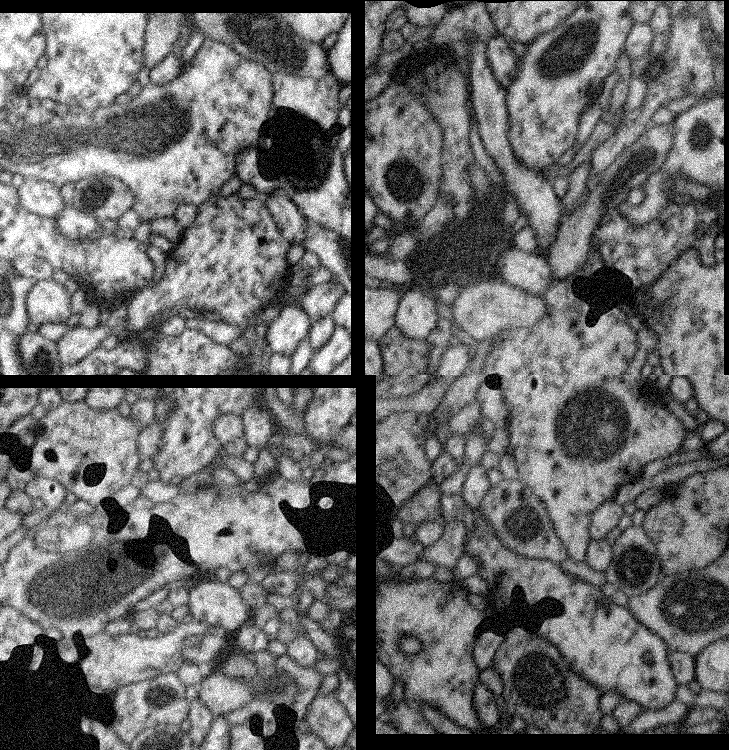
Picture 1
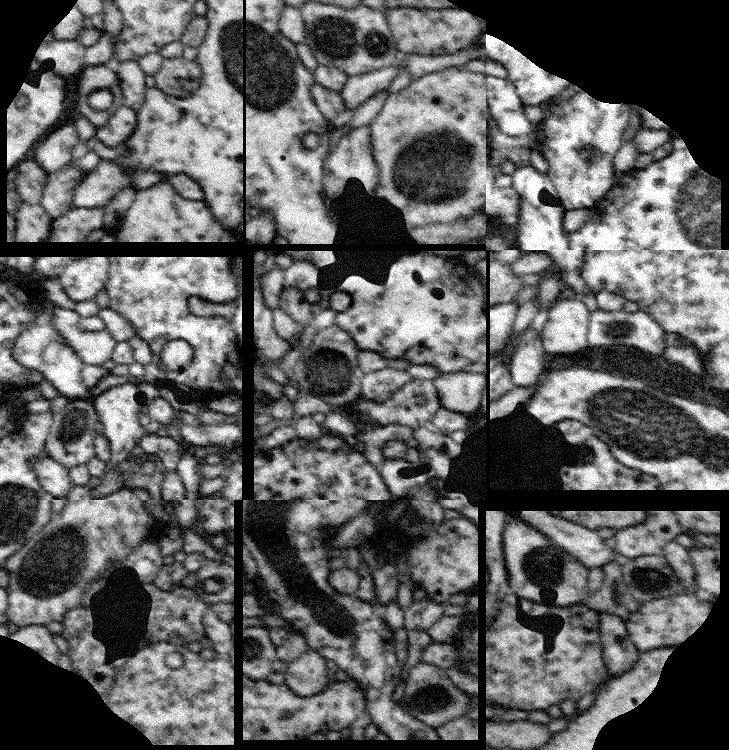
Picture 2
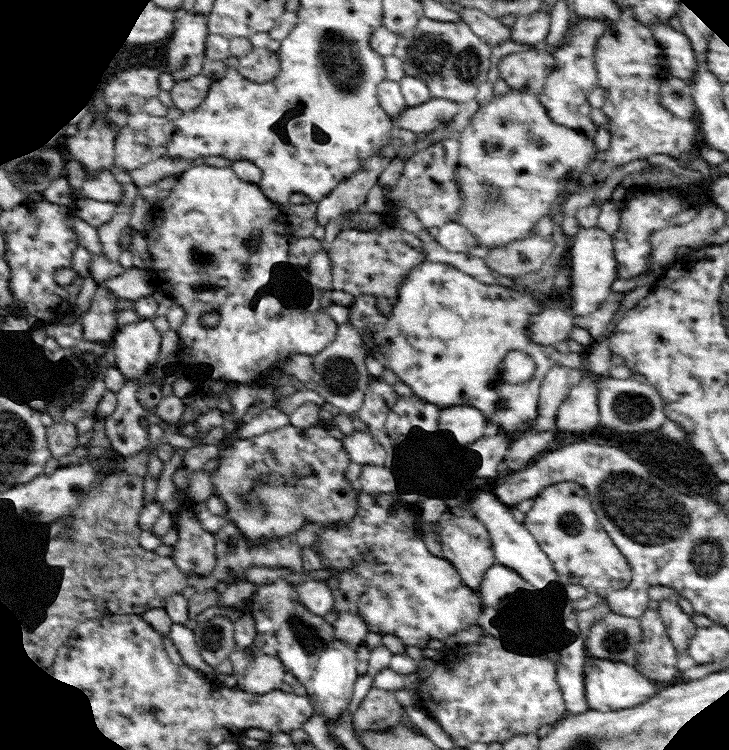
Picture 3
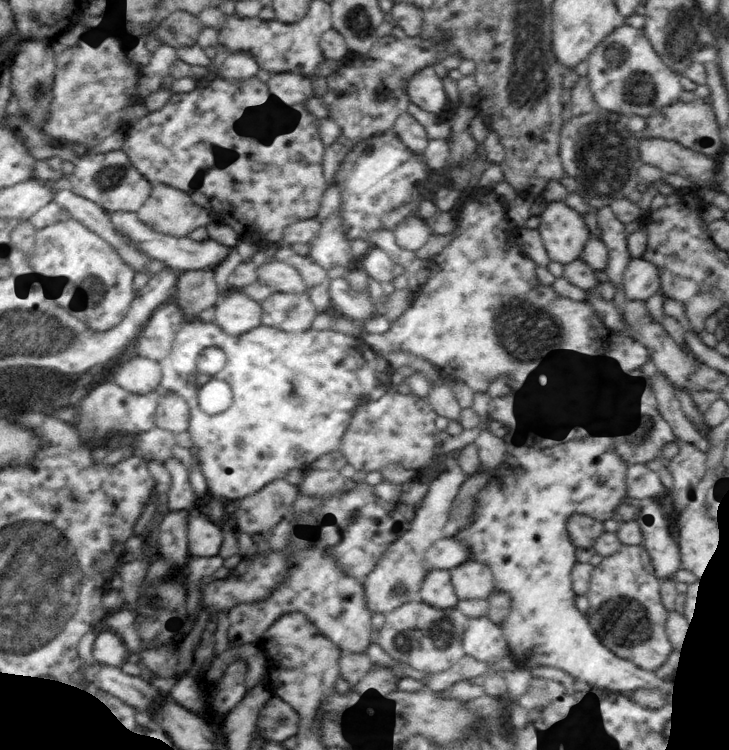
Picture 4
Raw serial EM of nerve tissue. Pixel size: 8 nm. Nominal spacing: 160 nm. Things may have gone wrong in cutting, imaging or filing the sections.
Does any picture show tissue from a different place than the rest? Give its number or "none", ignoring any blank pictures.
none

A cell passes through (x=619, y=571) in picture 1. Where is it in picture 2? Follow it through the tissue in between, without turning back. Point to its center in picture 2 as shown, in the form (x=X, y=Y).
(x=356, y=41)

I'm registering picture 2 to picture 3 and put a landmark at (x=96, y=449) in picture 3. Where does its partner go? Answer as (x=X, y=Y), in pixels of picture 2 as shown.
(x=86, y=500)

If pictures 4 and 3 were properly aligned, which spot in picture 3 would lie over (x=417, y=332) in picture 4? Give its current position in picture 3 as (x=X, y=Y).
(x=304, y=330)

